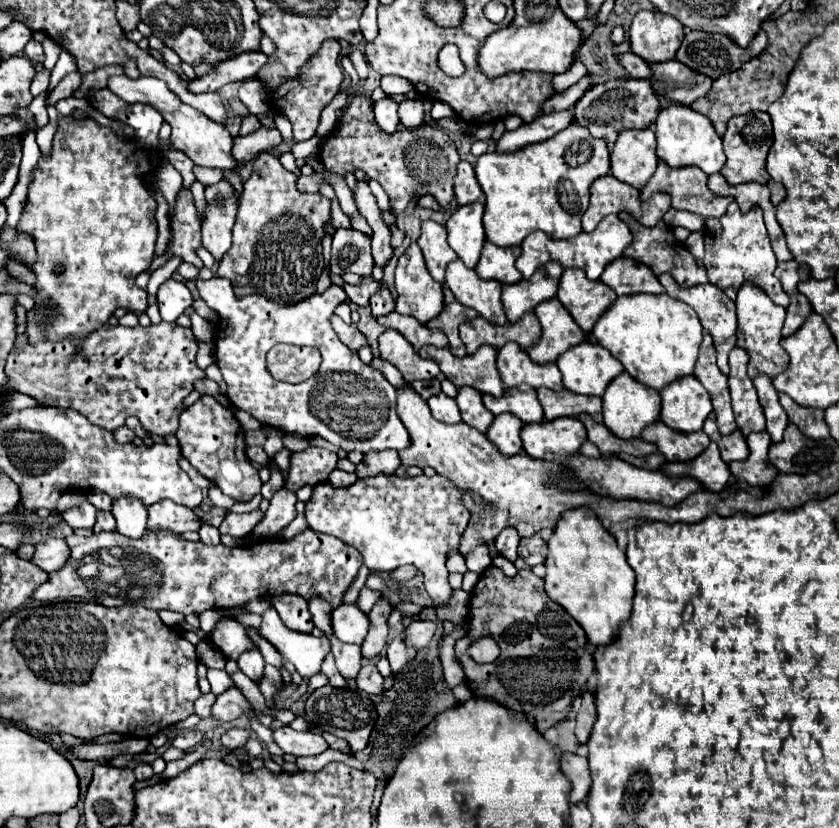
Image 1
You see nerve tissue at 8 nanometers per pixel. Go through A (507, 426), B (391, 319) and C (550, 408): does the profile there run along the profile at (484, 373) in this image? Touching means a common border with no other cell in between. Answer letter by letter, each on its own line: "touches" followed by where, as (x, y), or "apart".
A: apart
B: touches (433, 345)
C: apart

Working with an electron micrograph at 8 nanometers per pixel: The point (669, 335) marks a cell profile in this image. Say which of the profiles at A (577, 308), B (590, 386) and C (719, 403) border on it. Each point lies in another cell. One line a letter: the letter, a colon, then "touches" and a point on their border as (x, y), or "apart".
A: touches (604, 312)
B: touches (612, 355)
C: touches (698, 352)

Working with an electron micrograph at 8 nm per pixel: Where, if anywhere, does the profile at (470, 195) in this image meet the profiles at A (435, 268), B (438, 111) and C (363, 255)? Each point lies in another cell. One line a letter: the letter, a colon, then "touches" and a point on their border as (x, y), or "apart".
A: apart
B: apart
C: apart

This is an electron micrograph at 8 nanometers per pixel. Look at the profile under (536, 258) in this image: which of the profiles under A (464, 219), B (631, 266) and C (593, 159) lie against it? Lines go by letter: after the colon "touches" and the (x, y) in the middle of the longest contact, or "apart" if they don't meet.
A: apart
B: touches (609, 263)
C: touches (549, 235)

